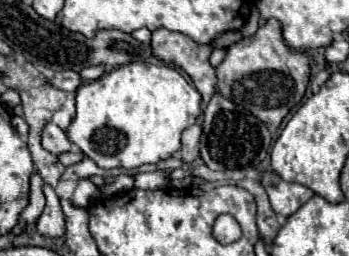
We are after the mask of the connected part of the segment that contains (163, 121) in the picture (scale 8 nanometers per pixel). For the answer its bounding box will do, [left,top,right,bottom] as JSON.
[66,63,202,169]

